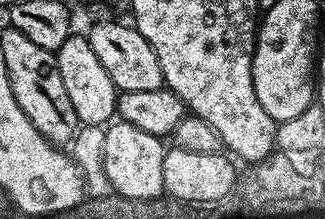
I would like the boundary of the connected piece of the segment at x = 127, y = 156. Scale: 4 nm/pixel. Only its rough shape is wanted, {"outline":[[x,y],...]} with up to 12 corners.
{"outline":[[137,125],[104,127],[108,187],[163,196],[163,138]]}

